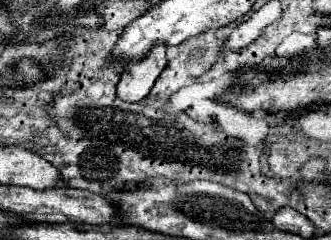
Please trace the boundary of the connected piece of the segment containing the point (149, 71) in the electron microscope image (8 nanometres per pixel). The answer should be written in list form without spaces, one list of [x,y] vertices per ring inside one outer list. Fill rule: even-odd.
[[[165,45],[153,47],[153,51],[149,51],[149,55],[141,63],[133,63],[121,73],[121,79],[117,83],[117,97],[127,103],[145,99],[165,65]]]

